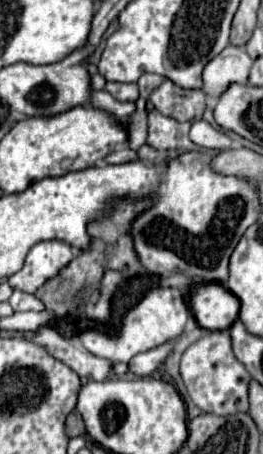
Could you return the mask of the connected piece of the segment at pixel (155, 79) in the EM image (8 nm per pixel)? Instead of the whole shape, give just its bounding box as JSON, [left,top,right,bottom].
[137,73,163,99]

